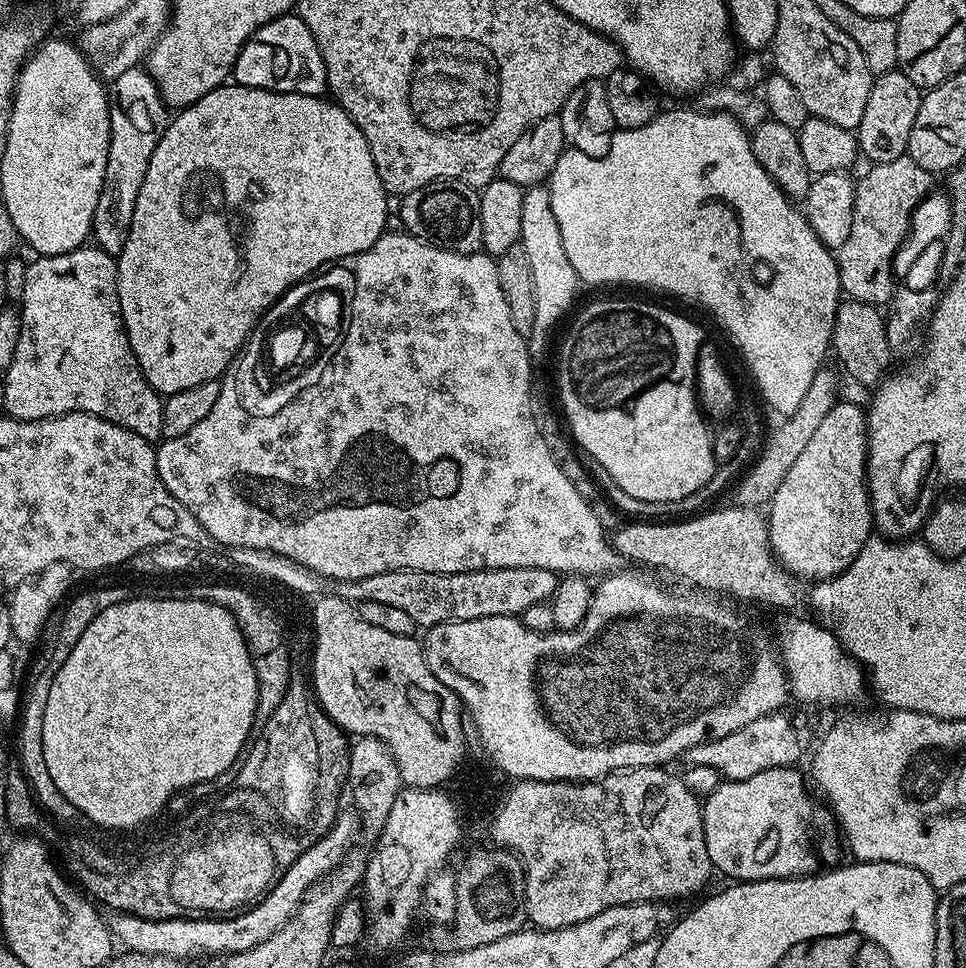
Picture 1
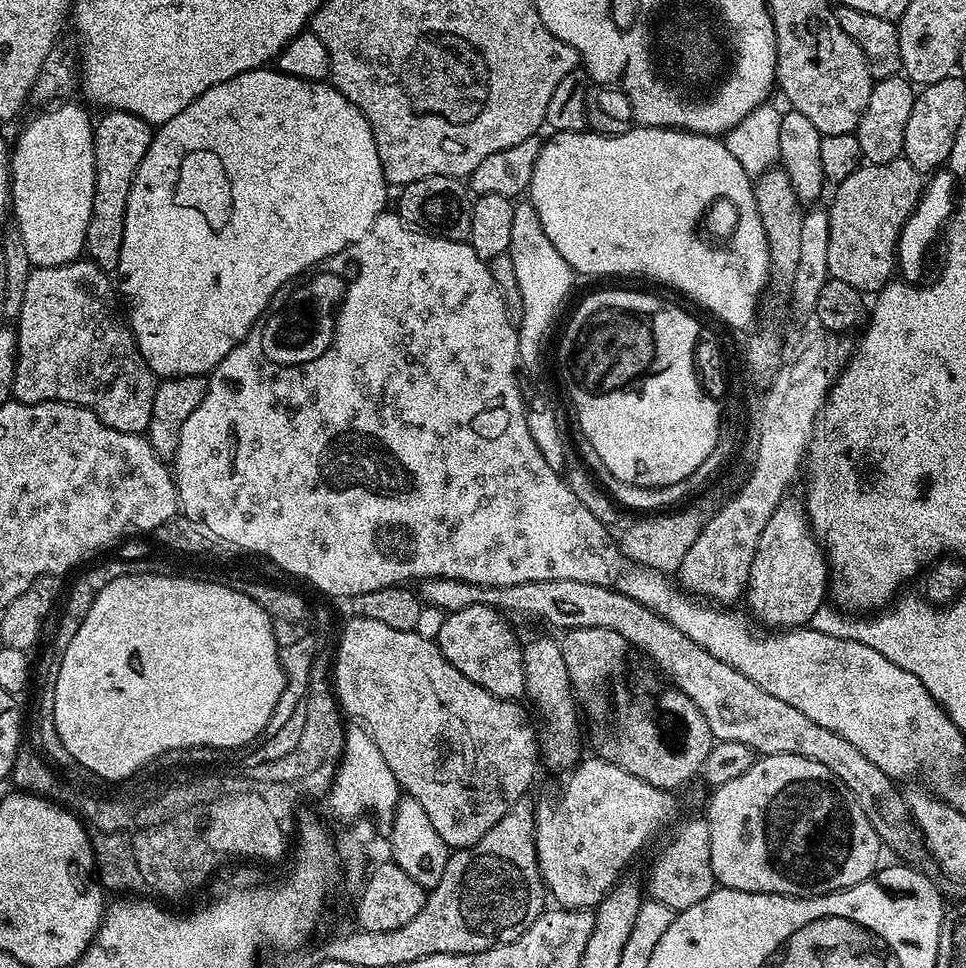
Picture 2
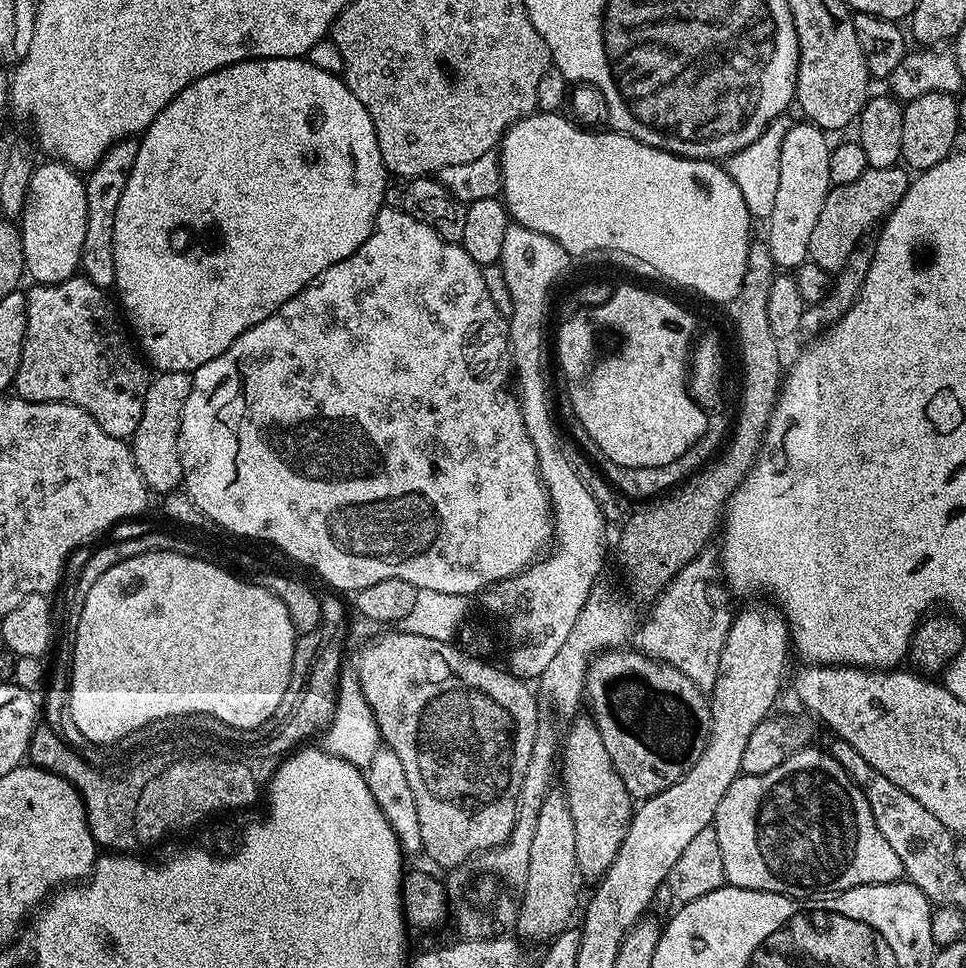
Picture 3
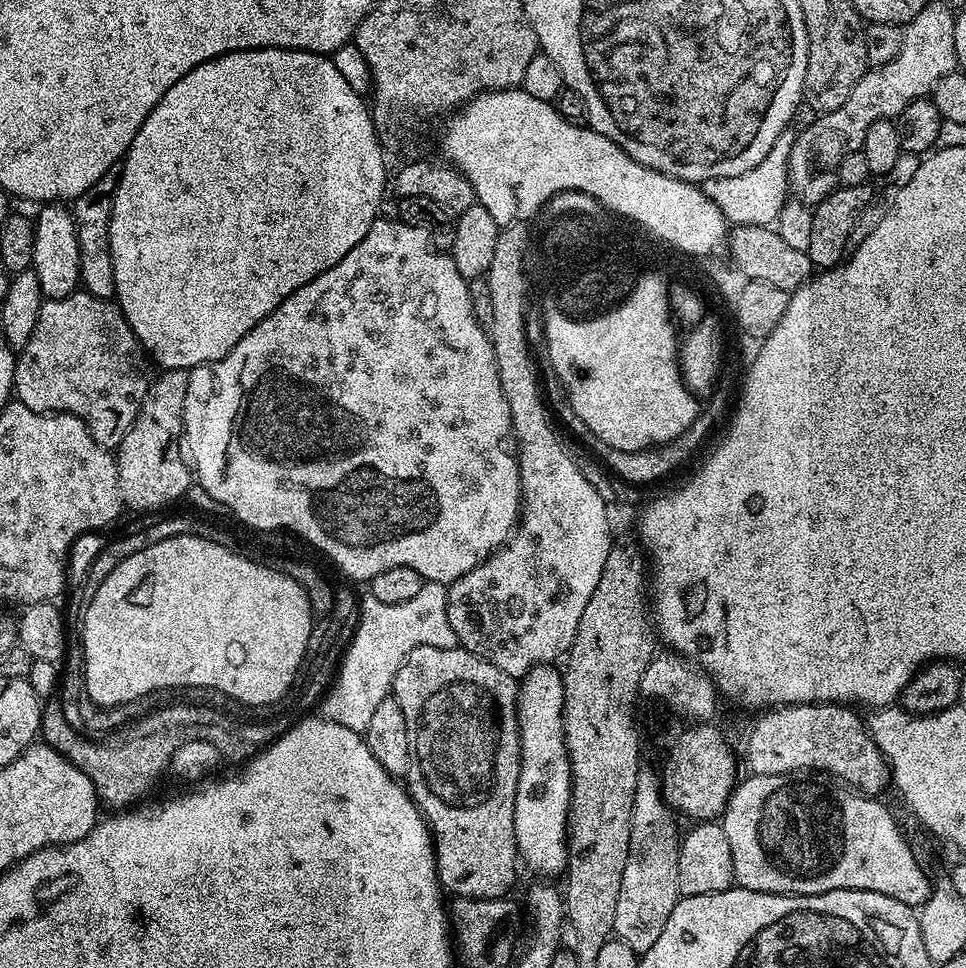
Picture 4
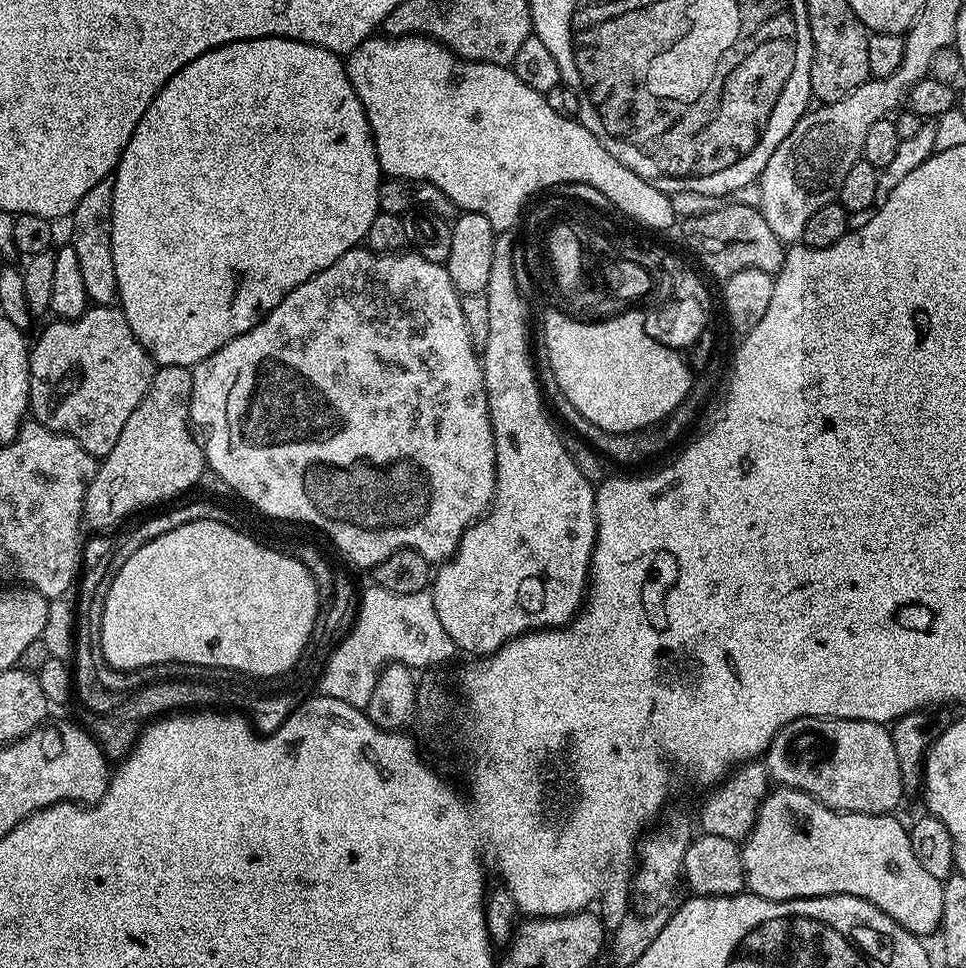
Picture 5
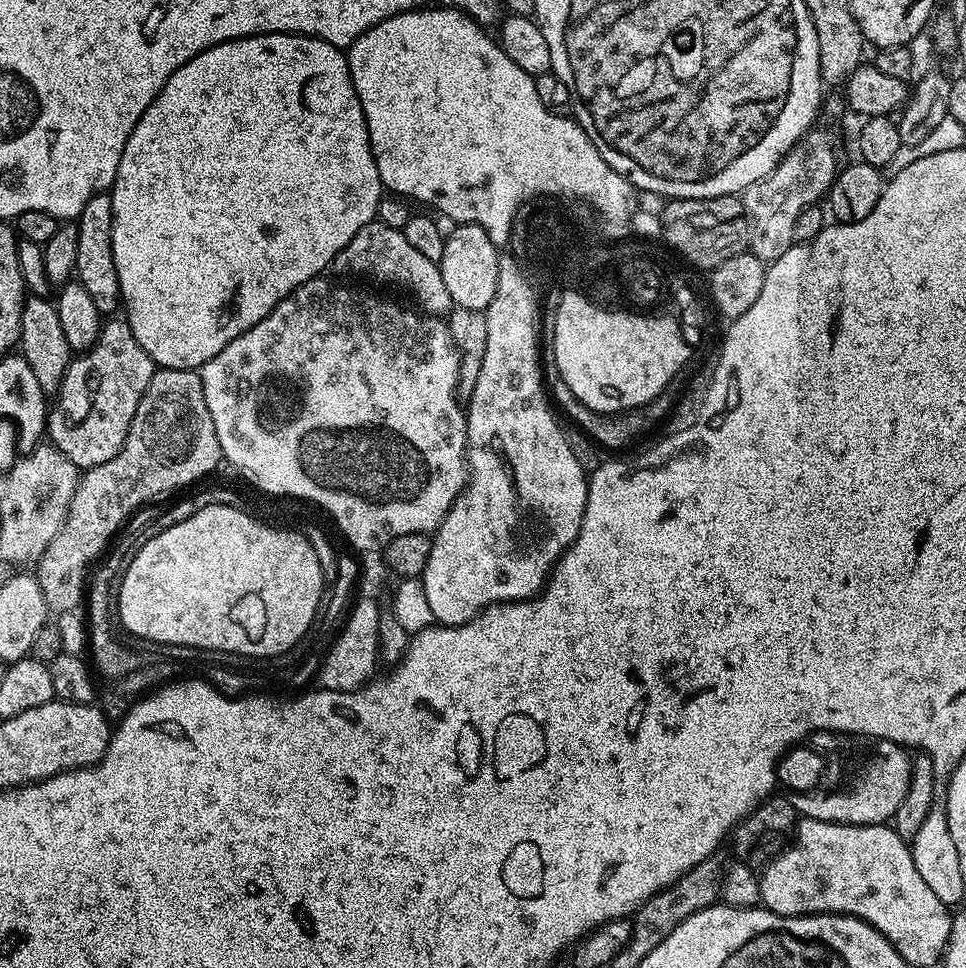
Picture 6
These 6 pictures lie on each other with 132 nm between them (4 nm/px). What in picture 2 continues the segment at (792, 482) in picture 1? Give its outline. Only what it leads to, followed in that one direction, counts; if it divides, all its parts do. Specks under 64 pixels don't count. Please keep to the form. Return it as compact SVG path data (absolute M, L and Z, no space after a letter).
M785 498L785 500L776 507L774 514L770 514L770 522L766 522L766 530L762 530L762 538L758 538L758 550L754 554L754 562L750 566L750 578L748 579L748 590L746 593L746 601L748 600L749 608L747 608L747 611L751 613L753 617L756 615L757 618L768 627L765 628L768 630L791 630L793 628L802 628L811 625L814 614L818 609L825 607L826 600L824 600L824 592L826 596L830 588L830 569L828 562L823 548L820 547L819 540L812 535L812 525L808 522L805 505L801 503L801 501L799 504L798 501L792 499L793 498Z

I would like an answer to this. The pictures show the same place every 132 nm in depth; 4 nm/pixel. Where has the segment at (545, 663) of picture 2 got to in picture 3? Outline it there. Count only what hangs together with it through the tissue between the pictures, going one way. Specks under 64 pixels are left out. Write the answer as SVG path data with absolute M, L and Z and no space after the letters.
M560 790L545 792L542 810L538 810L538 826L534 826L534 839L530 846L530 870L526 874L526 886L520 903L520 913L516 919L515 935L524 942L527 940L550 942L558 933L563 932L573 923L572 915L575 912L577 915L581 907L580 884L582 885L582 877L576 865L574 850L574 818L570 818L568 799Z

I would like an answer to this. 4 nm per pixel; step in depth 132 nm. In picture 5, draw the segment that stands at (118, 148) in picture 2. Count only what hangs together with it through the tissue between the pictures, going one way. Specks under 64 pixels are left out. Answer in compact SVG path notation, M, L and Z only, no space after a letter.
M112 176L102 178L98 186L93 186L74 206L70 217L72 223L72 240L70 246L78 254L78 267L82 270L82 279L86 286L89 301L96 306L112 306L118 300L118 274L114 274L114 250L112 249L112 207L114 206L114 179Z

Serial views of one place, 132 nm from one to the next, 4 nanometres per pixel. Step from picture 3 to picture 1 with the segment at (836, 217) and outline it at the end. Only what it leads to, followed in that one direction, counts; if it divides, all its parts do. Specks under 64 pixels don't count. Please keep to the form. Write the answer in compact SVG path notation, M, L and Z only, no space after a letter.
M909 156L894 158L894 162L872 164L869 172L861 180L855 181L856 193L854 194L854 222L850 222L850 234L846 242L835 253L836 264L840 268L840 290L847 299L884 306L891 301L894 295L894 275L892 263L895 252L907 238L911 226L911 216L915 208L930 192L933 191L933 173L922 170L918 162Z

